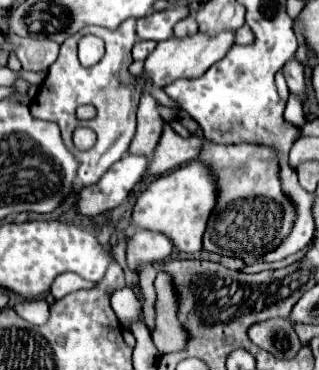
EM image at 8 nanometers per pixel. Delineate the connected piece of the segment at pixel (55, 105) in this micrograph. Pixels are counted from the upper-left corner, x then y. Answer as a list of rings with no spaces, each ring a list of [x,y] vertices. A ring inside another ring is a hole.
[[[136,19],[120,23],[120,27],[116,31],[108,31],[104,27],[84,27],[82,31],[68,37],[60,45],[58,59],[50,65],[48,75],[46,75],[44,83],[40,85],[38,95],[30,103],[30,111],[36,119],[58,123],[66,147],[80,159],[78,181],[84,187],[96,185],[100,181],[100,177],[104,175],[104,171],[108,171],[108,167],[112,167],[118,159],[122,159],[122,155],[128,151],[128,147],[134,139],[138,99],[140,99],[140,95],[144,91],[144,83],[146,83],[144,77],[134,77],[128,69],[134,61],[130,55],[134,43],[136,43]],[[84,35],[96,35],[106,43],[106,53],[104,53],[102,61],[88,69],[80,65],[78,55],[76,55],[78,41]],[[80,105],[96,107],[96,117],[90,121],[76,121],[74,115],[76,115],[76,107],[80,107]],[[76,127],[90,127],[96,133],[96,143],[92,149],[80,151],[74,145],[72,133]]]

